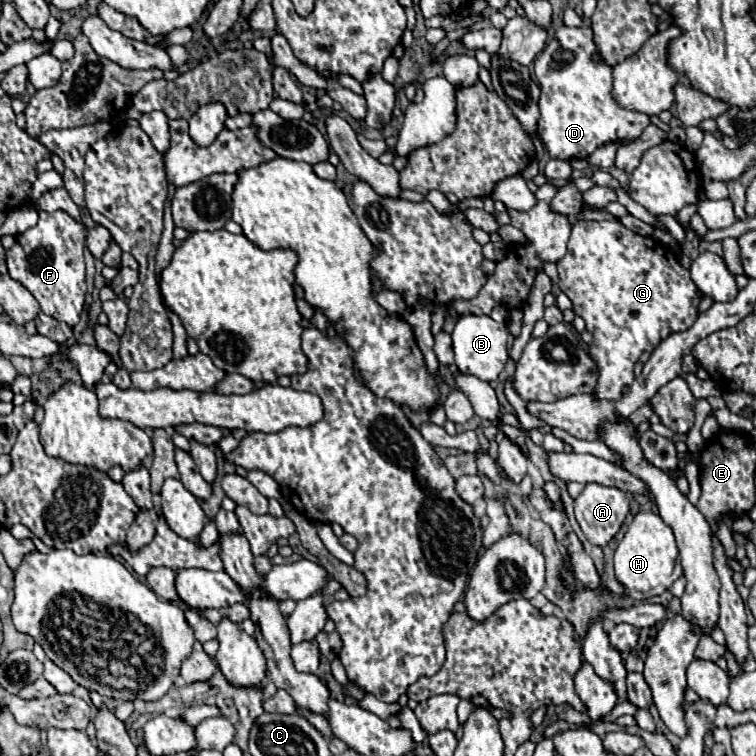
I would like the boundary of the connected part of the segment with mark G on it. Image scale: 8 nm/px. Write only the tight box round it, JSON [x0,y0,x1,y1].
[557,219,699,401]

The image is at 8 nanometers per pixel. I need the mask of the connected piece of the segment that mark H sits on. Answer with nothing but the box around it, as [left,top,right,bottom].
[615,511,683,601]

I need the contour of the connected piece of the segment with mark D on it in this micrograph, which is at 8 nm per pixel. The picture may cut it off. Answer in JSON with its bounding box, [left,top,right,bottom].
[535,27,649,159]

